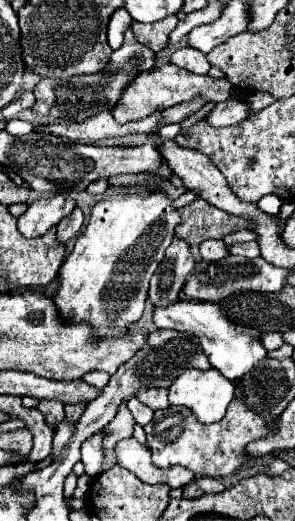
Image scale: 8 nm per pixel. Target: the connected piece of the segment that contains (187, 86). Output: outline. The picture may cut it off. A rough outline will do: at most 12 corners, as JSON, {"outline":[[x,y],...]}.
{"outline":[[175,67],[137,75],[113,117],[129,123],[187,103],[229,99],[231,83]]}

